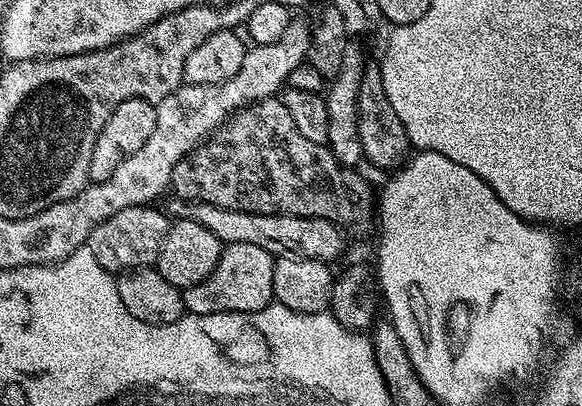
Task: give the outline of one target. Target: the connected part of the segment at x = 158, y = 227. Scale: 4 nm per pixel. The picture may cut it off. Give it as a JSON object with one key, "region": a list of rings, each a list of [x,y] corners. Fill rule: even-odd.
{"region":[[[142,204],[129,206],[129,210],[120,210],[113,218],[105,218],[91,230],[85,247],[101,262],[106,272],[122,274],[132,268],[145,268],[154,265],[159,258],[161,242],[169,227],[166,211],[158,212],[158,207]]]}

